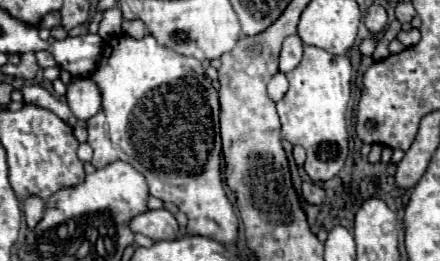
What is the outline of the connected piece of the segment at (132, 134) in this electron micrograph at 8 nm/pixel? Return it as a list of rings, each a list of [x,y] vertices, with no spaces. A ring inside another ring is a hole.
[[[118,35],[104,43],[104,53],[96,71],[92,73],[92,79],[96,79],[102,91],[102,109],[86,125],[88,145],[94,149],[92,165],[100,169],[118,159],[132,163],[136,169],[148,175],[150,195],[162,201],[172,201],[188,215],[188,233],[212,237],[224,245],[234,245],[238,235],[238,219],[222,187],[220,175],[222,145],[218,91],[210,85],[202,63],[194,57],[184,57],[164,45],[158,45],[152,35],[144,35],[142,39]]]

